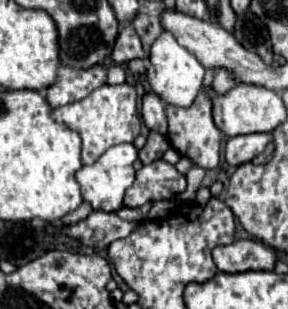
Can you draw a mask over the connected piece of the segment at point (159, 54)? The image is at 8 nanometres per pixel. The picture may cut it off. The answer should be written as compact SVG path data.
M162 32L160 38L154 42L152 50L150 50L150 64L148 66L148 82L154 94L158 94L166 104L170 106L180 106L180 108L188 108L200 88L202 88L202 80L204 80L204 66L194 58L194 54L190 54L186 48L182 48L176 38L170 32Z

